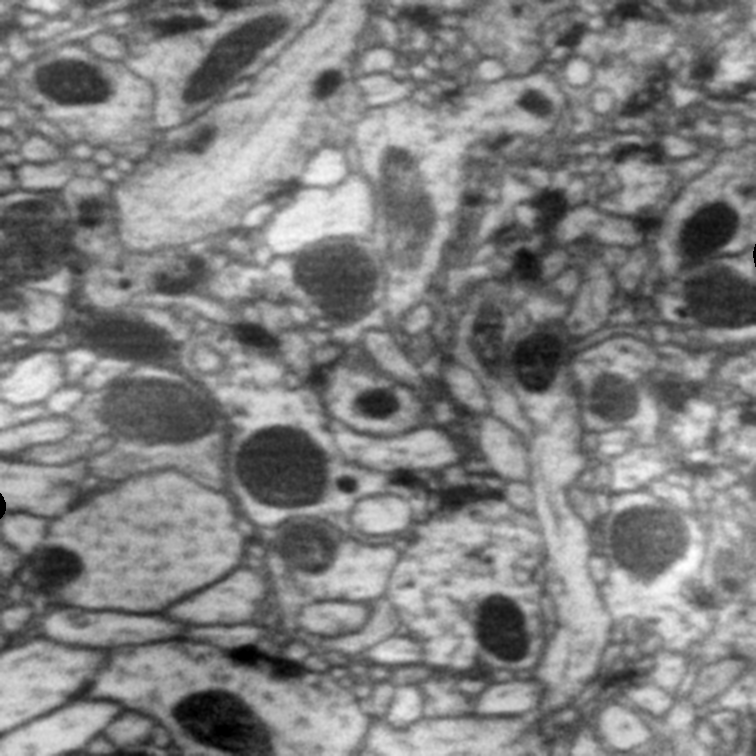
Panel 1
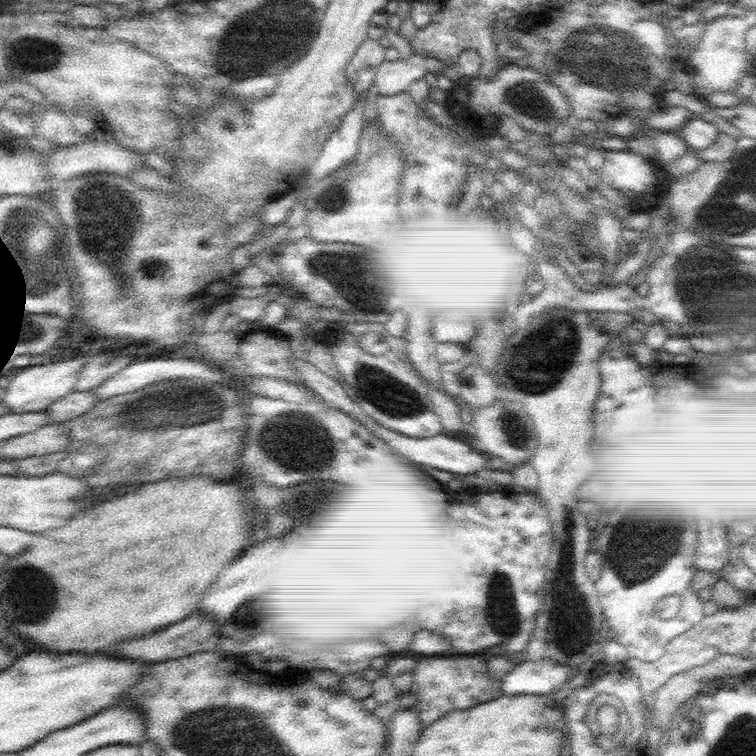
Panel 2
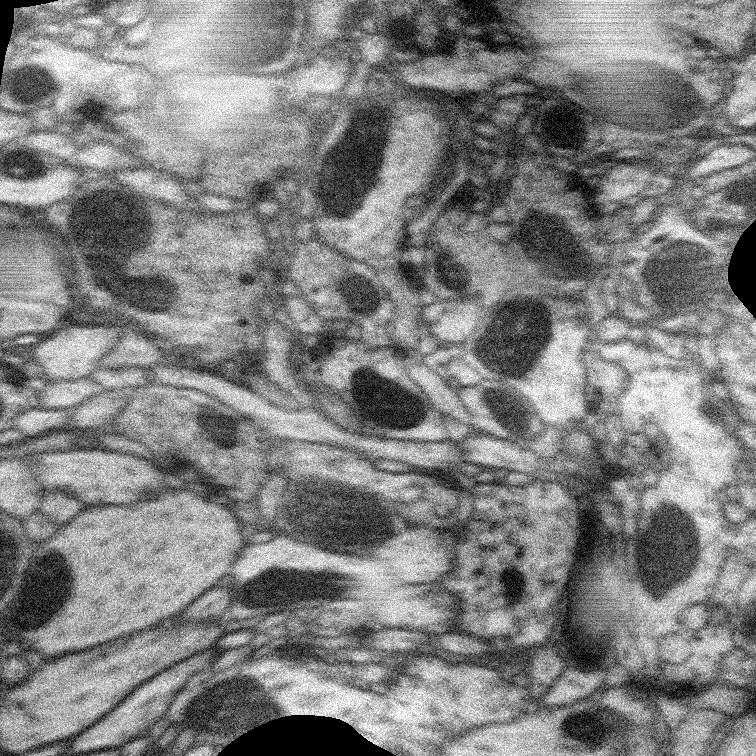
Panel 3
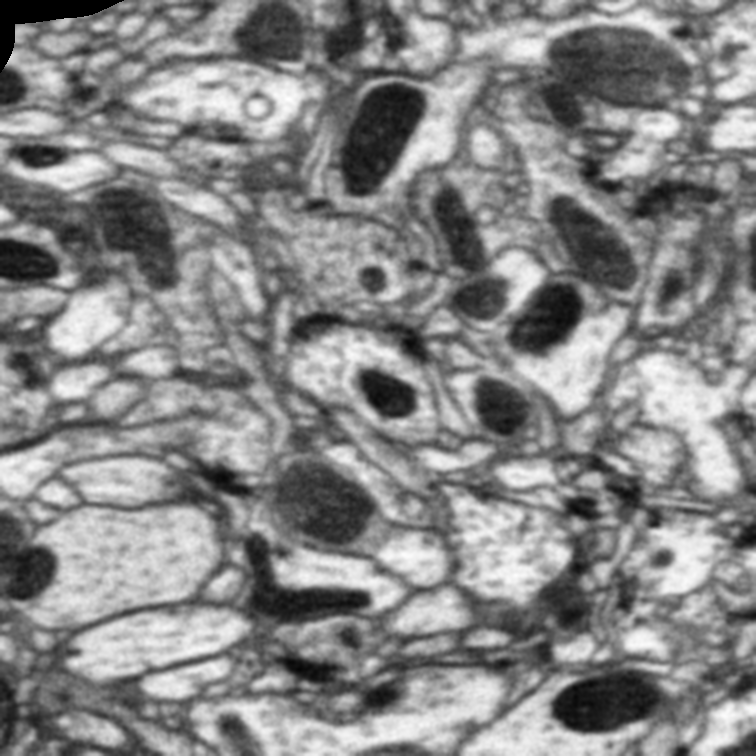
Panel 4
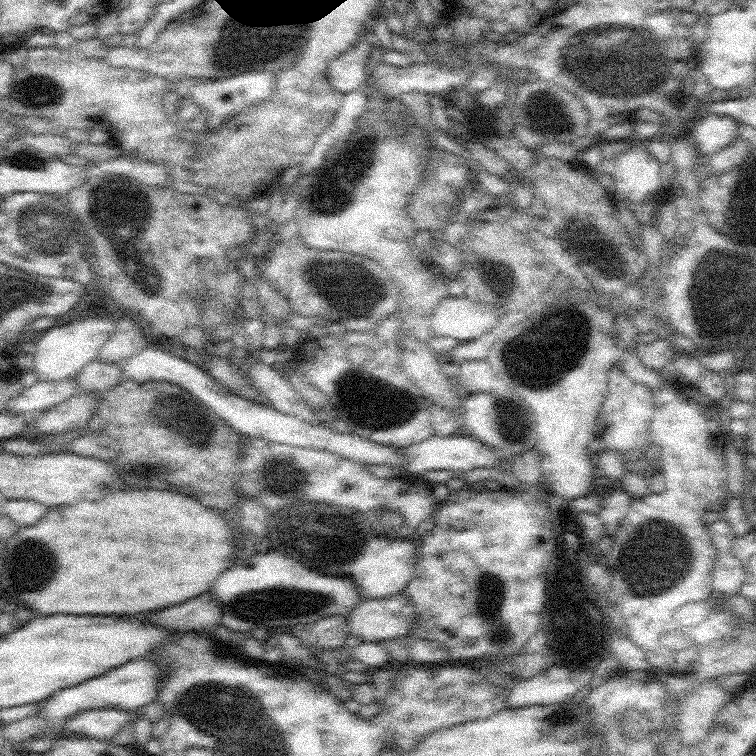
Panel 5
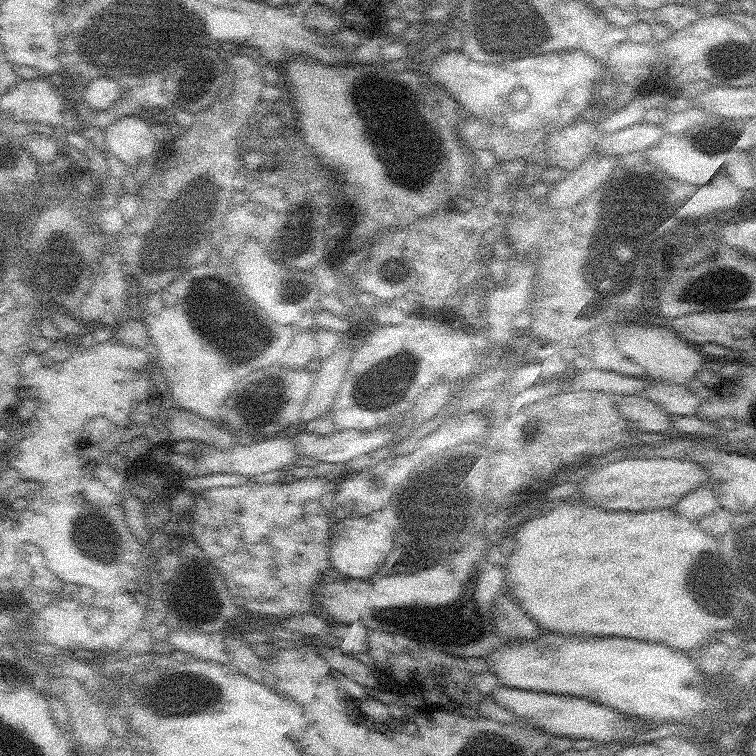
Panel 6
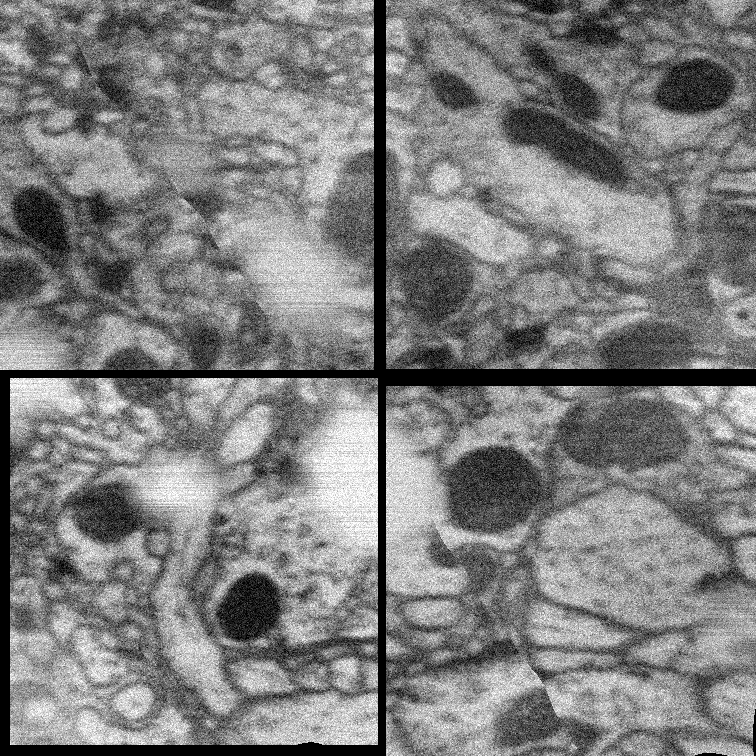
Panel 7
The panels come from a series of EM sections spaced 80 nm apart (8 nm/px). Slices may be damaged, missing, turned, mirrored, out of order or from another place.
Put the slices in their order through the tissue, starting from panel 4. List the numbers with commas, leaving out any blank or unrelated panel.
4, 6, 3, 5, 2, 1, 7

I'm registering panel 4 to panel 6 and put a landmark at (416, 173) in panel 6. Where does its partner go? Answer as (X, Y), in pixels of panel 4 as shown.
(352, 182)

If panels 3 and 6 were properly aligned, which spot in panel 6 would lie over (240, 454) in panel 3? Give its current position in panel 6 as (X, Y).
(519, 453)

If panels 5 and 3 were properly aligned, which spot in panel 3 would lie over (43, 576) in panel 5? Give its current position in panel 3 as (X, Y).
(58, 602)

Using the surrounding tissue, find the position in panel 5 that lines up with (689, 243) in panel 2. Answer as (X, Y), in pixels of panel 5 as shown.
(707, 253)

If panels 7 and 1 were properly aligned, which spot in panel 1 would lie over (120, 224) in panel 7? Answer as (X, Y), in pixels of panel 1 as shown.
(620, 247)

